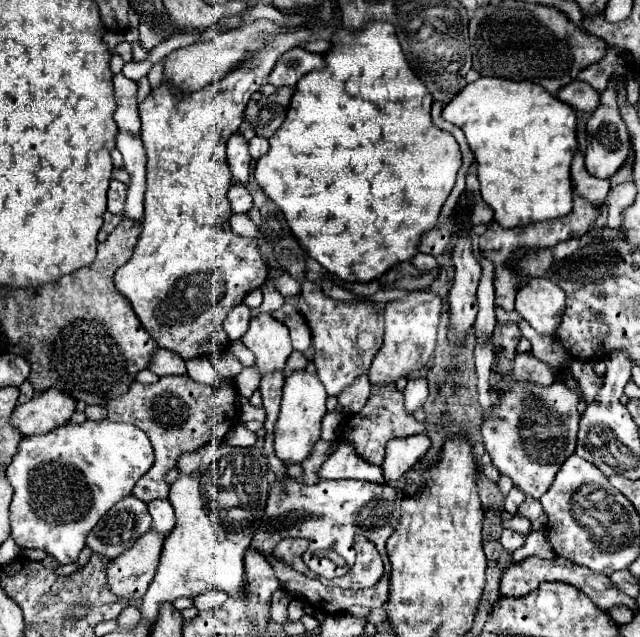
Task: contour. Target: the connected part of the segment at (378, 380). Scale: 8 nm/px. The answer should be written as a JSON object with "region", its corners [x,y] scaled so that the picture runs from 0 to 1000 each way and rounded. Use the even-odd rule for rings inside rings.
{"region":[[[650,455],[641,458],[628,471],[613,471],[600,484],[603,496],[603,518],[600,518],[600,540],[581,565],[575,581],[578,603],[600,606],[616,603],[625,593],[641,590],[653,578],[663,578],[681,546],[681,512],[691,490],[691,471],[678,465],[672,455]]]}

